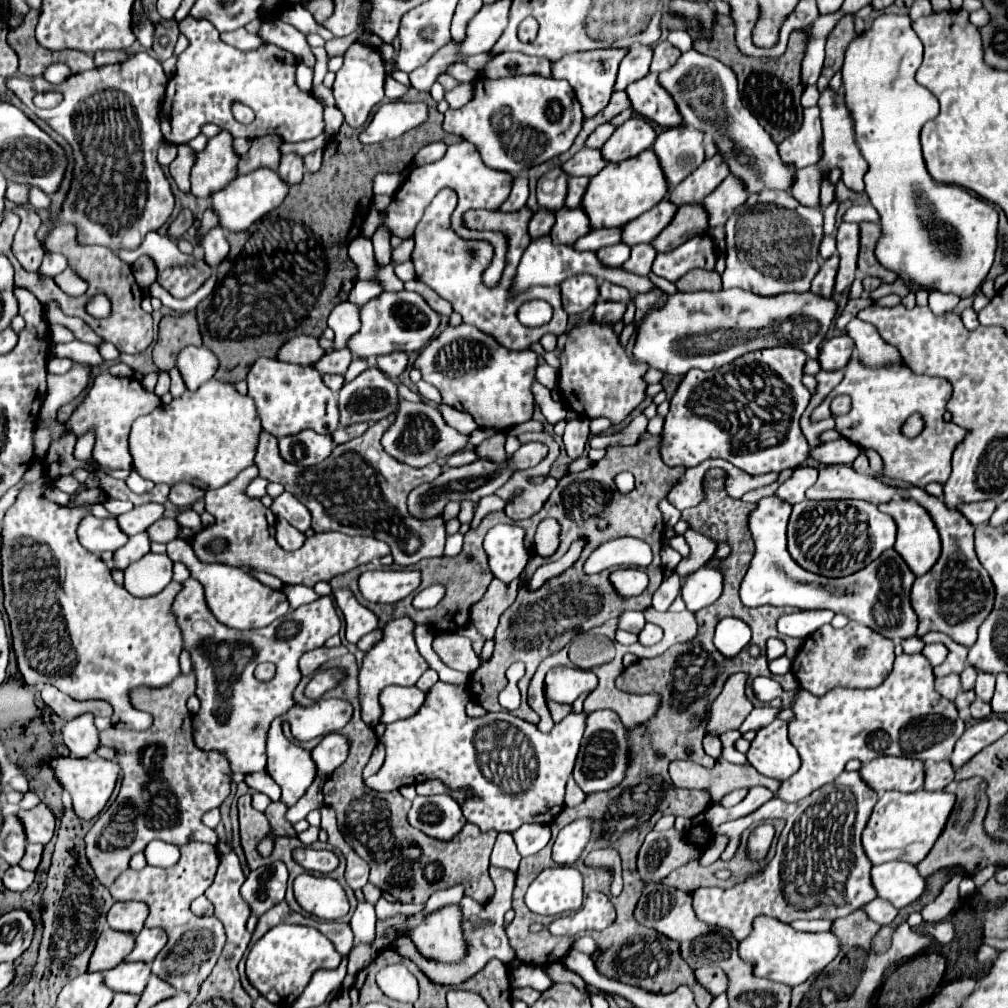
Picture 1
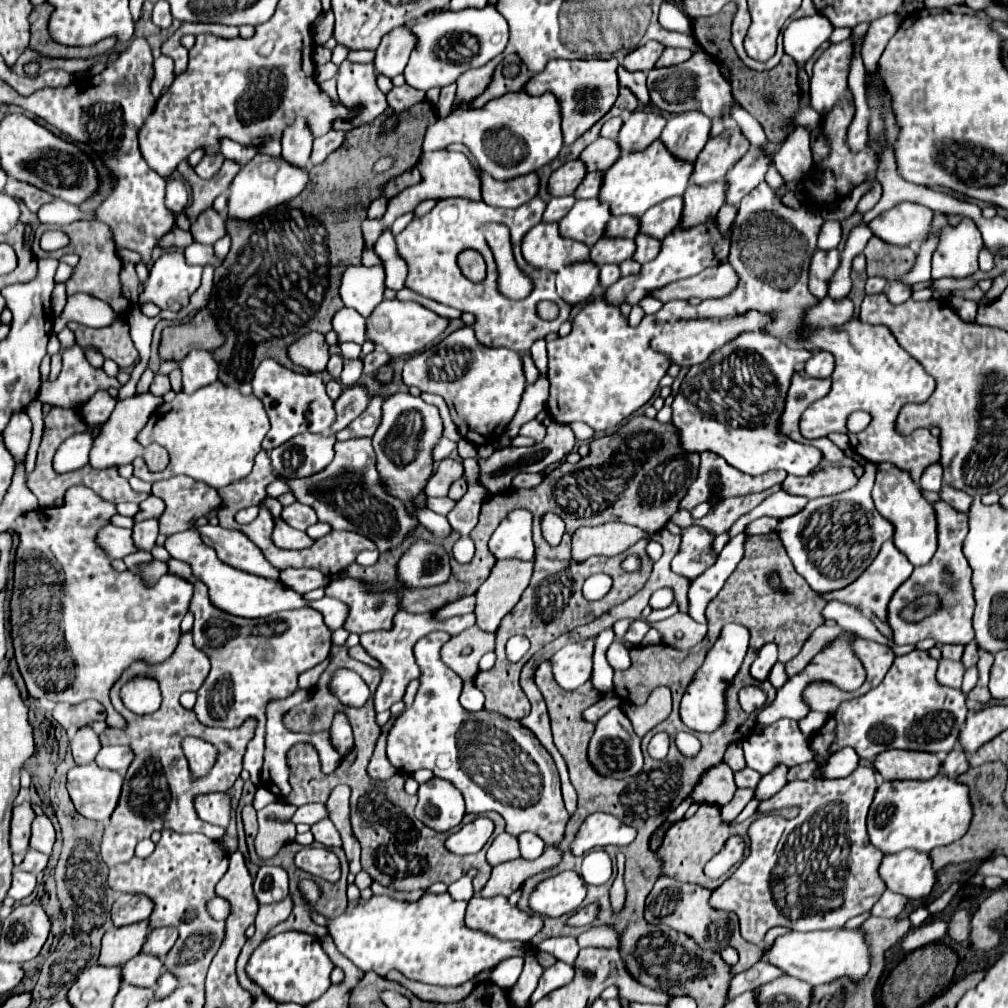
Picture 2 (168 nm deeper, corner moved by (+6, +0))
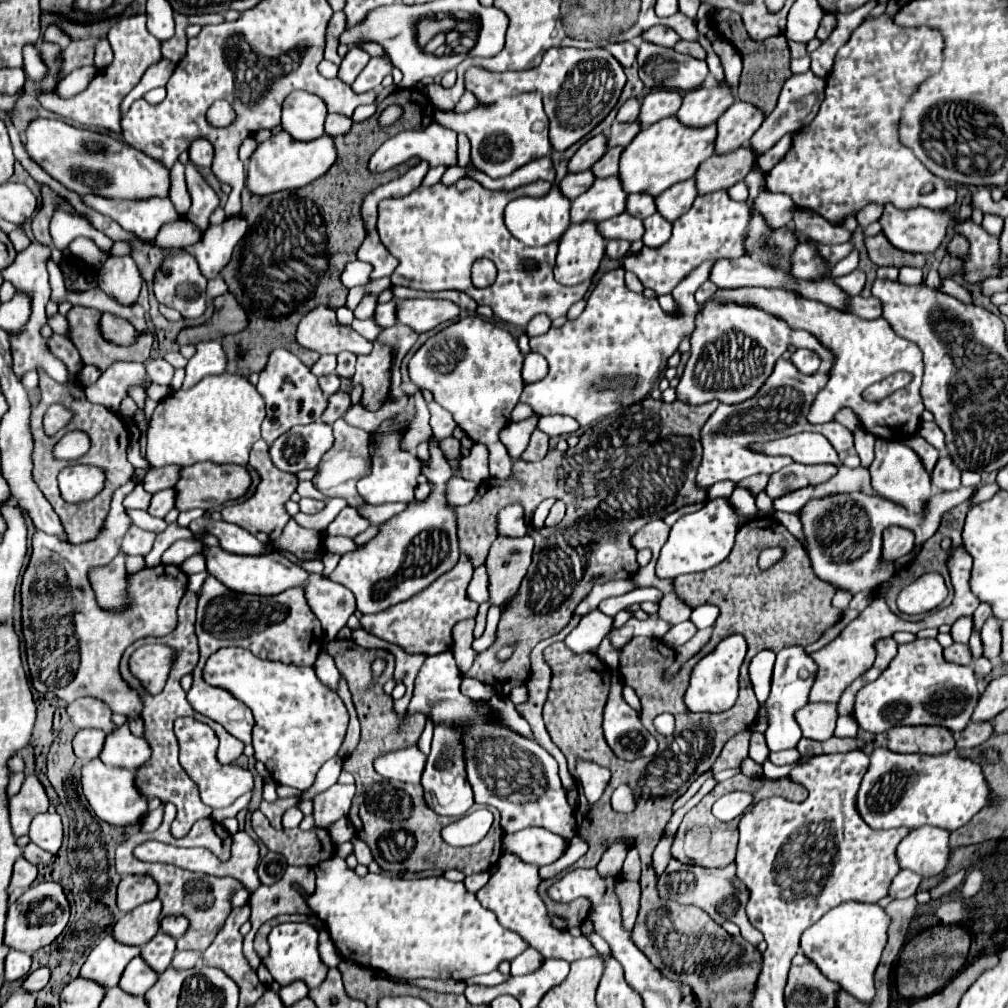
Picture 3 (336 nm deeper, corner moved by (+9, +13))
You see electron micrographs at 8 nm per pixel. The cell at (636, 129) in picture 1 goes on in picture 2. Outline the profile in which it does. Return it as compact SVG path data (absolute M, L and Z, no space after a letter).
M636 110L630 114L630 118L624 122L622 130L620 130L620 138L618 144L622 146L624 152L636 152L636 150L644 150L648 148L654 140L660 138L664 126L666 126L666 118L658 112L644 112L644 110Z

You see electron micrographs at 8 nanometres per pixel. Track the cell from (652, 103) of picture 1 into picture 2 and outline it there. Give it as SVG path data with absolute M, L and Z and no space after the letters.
M618 66L618 78L620 78L620 86L630 88L640 100L640 104L650 104L644 72L630 72L630 70L624 70L624 66Z

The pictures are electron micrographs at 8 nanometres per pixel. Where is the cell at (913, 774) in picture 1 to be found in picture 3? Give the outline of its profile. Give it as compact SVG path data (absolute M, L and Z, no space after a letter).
M893 727L887 733L887 749L897 753L925 753L939 755L955 747L953 733L945 727Z

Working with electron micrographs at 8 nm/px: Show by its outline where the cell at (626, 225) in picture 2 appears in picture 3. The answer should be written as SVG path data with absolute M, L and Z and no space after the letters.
M645 193L627 195L627 207L625 207L625 213L633 215L633 217L639 217L639 219L645 219L645 217L653 215L653 213L655 213L653 197L651 197L651 195L645 195Z

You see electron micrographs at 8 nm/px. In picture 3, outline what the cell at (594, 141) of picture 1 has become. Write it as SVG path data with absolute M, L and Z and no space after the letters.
M627 99L621 107L619 107L619 111L617 111L617 121L619 123L633 123L635 121L635 117L637 117L637 113L639 113L639 99Z

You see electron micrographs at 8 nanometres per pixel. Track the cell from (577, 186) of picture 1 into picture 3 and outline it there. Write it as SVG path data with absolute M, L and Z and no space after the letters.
M609 147L605 151L605 155L601 157L601 161L597 161L593 165L593 173L597 173L597 179L601 177L607 177L607 175L617 175L617 169L619 169L619 155L621 155L621 147Z

